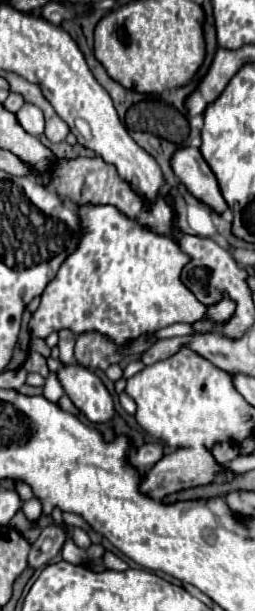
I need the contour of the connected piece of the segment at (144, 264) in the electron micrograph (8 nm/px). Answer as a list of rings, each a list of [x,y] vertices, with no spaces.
[[[85,205],[77,209],[81,215],[81,227],[83,237],[79,249],[65,259],[61,265],[57,277],[47,285],[47,289],[41,295],[41,305],[31,317],[31,335],[45,339],[51,331],[59,329],[71,329],[75,335],[85,331],[99,331],[107,337],[111,337],[117,345],[127,343],[141,333],[151,333],[163,327],[169,327],[173,323],[195,323],[195,321],[215,321],[223,323],[229,321],[235,315],[235,301],[223,293],[221,301],[215,305],[203,305],[187,285],[181,281],[181,271],[189,263],[187,253],[177,253],[179,245],[171,237],[157,237],[155,233],[143,229],[137,221],[123,217],[115,207],[111,205]]]

